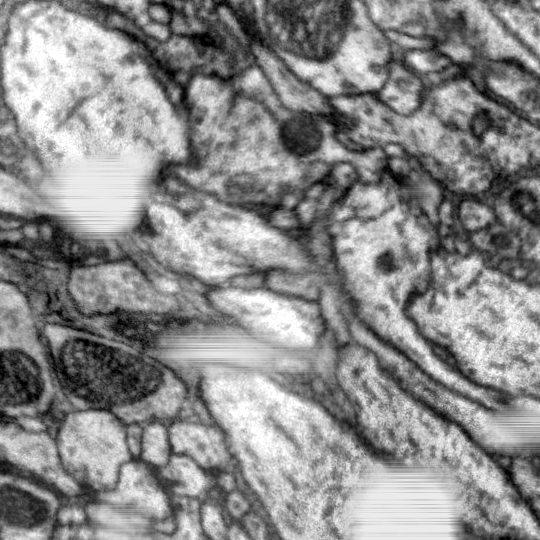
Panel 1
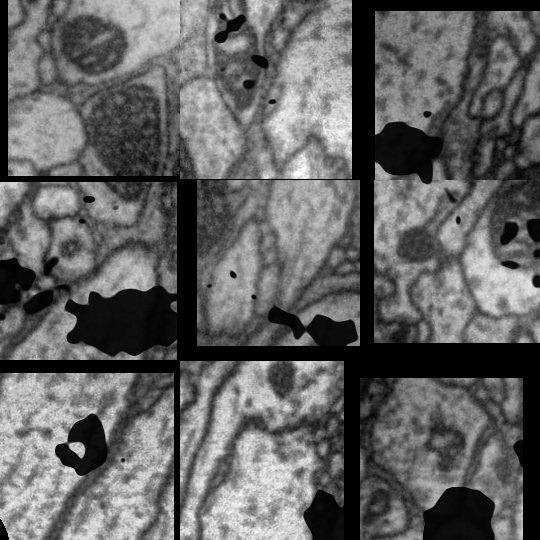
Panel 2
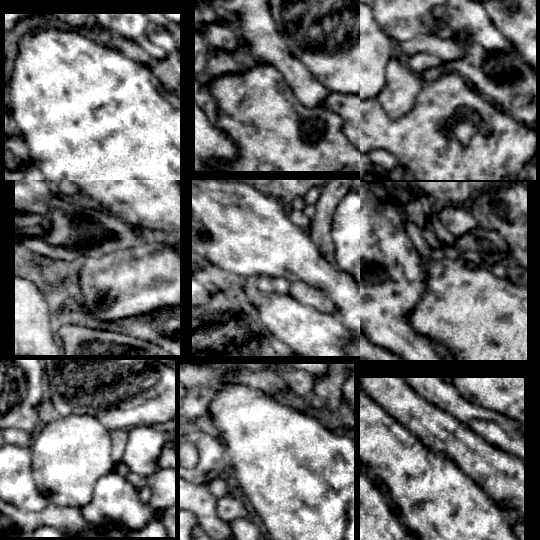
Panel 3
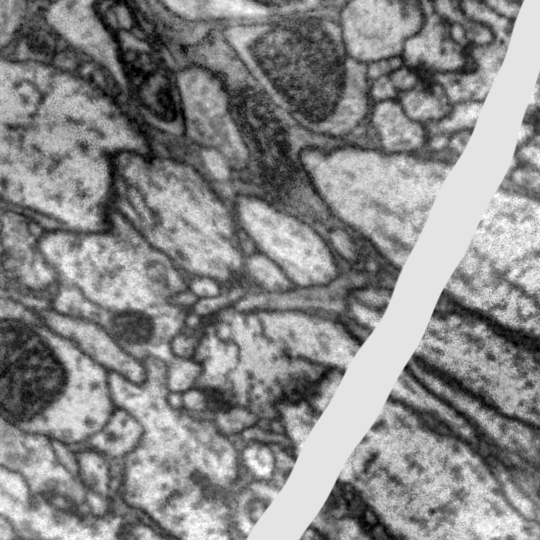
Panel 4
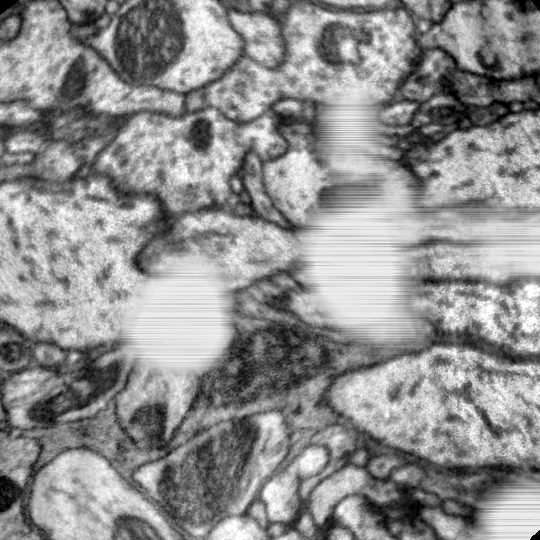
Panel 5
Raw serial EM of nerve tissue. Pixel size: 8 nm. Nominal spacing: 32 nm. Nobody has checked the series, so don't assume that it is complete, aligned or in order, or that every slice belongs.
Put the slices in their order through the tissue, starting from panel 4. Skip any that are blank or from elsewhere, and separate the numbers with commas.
4, 1, 2, 3, 5

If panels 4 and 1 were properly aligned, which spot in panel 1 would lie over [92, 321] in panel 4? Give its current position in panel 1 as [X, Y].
[282, 102]

